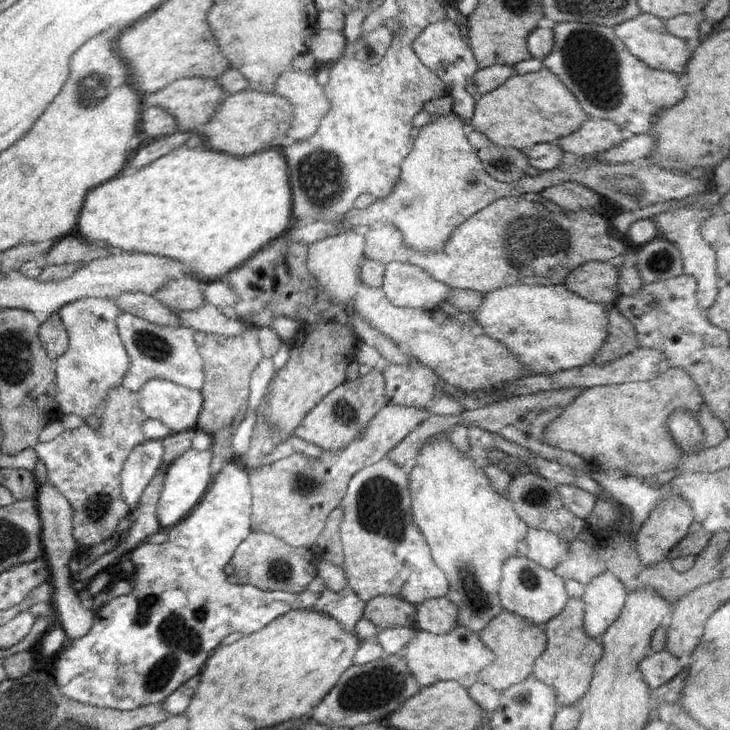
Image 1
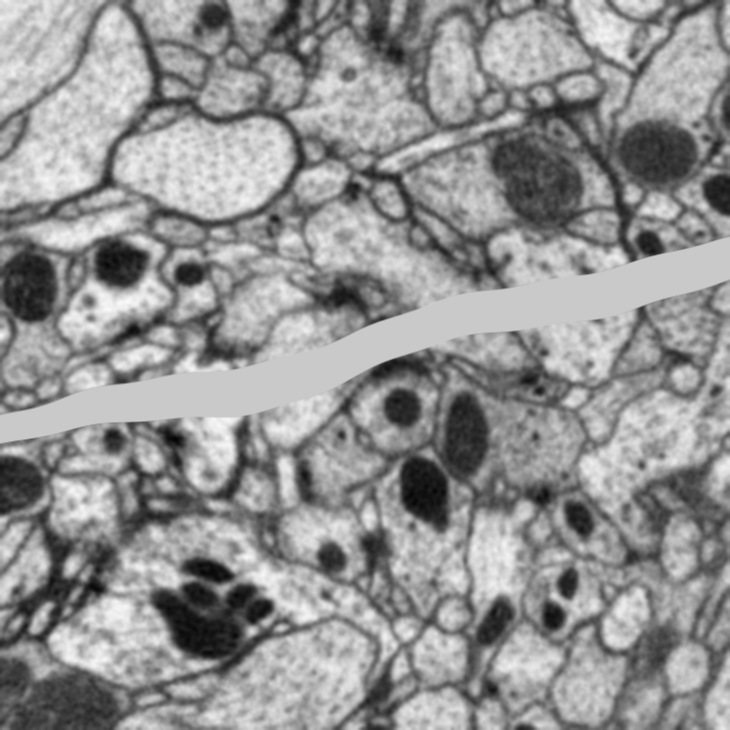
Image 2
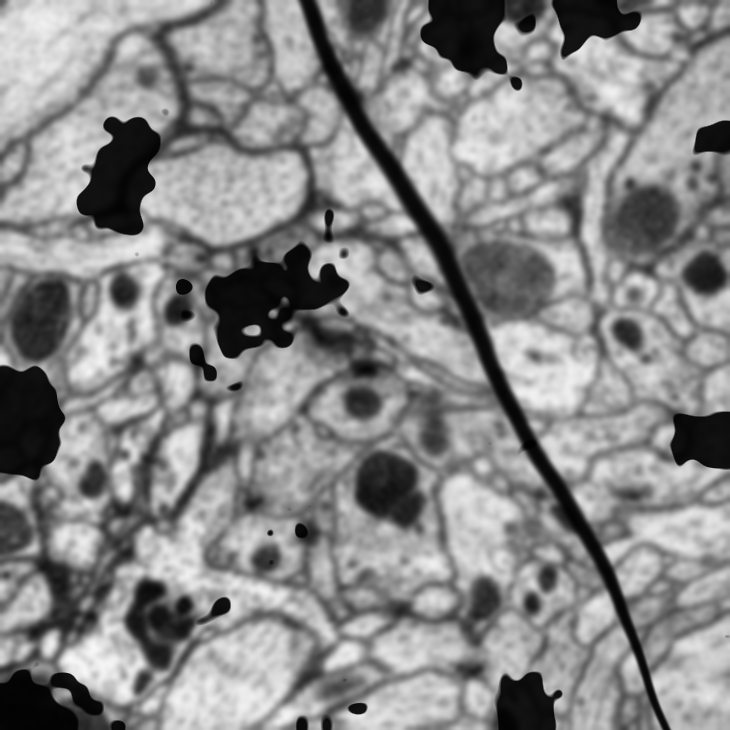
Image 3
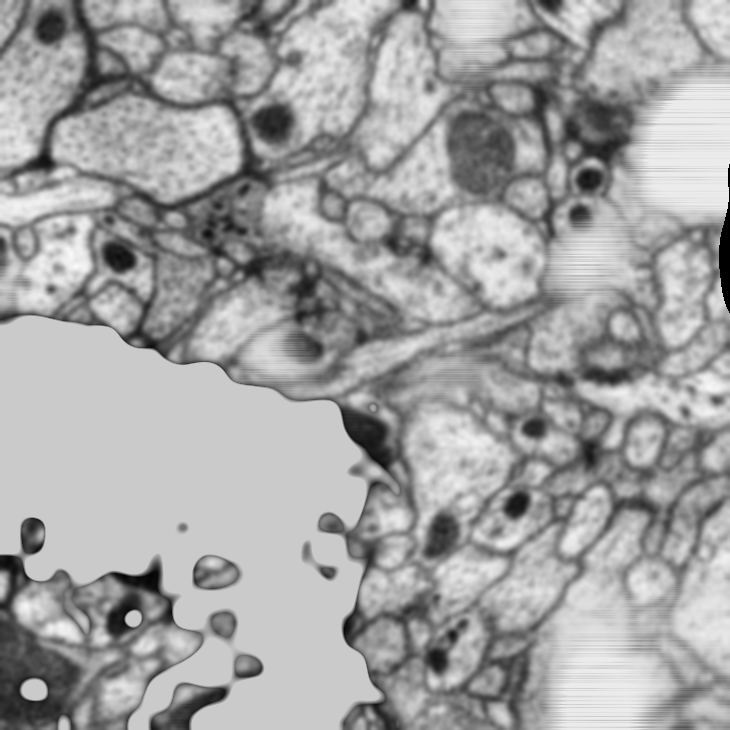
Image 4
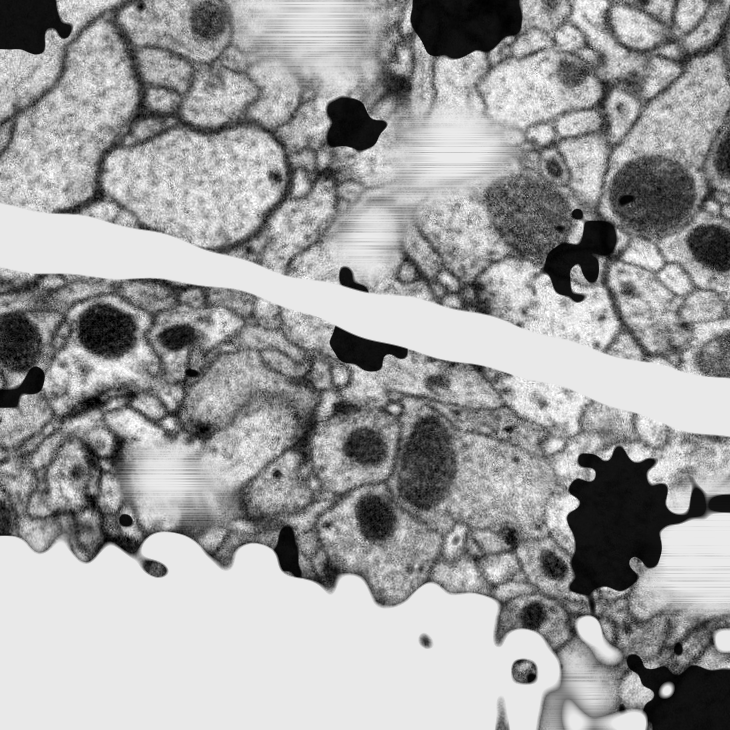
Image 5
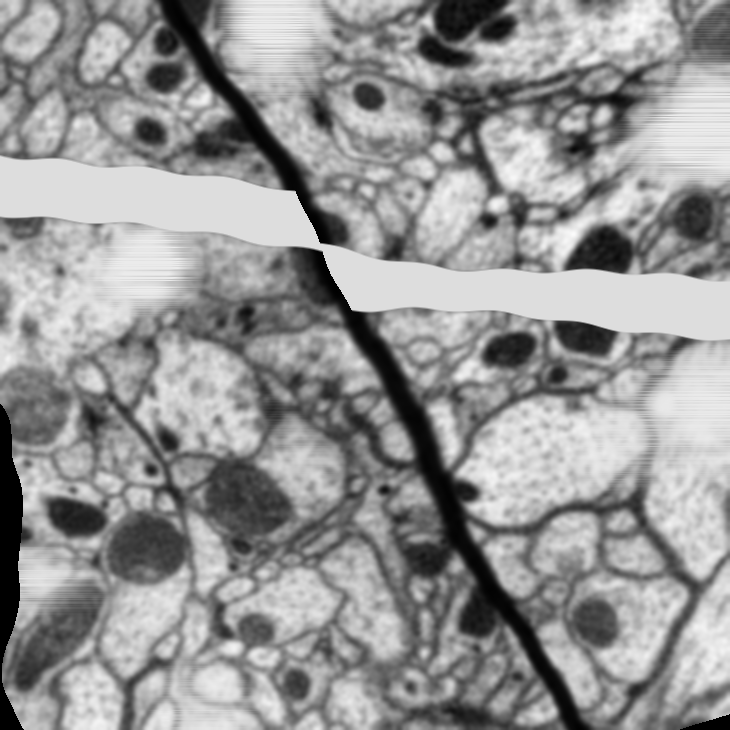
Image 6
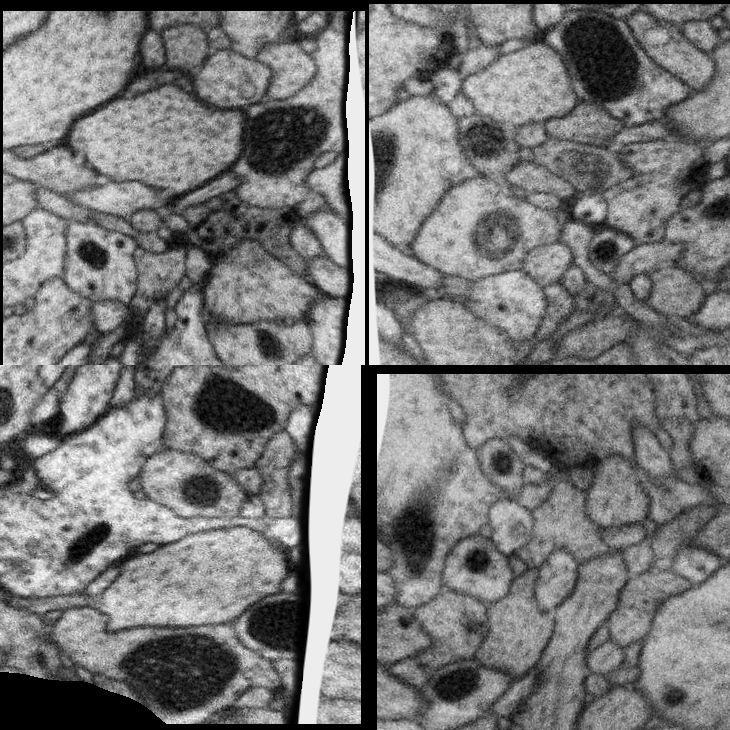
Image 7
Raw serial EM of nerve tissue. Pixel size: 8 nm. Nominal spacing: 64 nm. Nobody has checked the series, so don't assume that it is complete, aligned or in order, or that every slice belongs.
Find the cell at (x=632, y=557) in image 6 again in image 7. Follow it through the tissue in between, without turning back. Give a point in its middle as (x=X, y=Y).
(x=187, y=48)

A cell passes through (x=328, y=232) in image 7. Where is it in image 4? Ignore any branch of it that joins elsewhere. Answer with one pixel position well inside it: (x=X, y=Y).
(x=369, y=223)

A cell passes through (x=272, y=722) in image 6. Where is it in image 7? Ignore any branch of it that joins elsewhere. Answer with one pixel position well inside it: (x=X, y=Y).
(x=613, y=73)

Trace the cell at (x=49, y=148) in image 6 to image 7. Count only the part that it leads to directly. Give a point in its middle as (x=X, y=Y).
(x=616, y=498)

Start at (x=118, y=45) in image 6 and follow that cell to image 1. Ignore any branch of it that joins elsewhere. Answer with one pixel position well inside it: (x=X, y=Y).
(x=603, y=599)

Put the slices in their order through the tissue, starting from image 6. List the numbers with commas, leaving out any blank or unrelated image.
6, 5, 2, 3, 4, 1, 7

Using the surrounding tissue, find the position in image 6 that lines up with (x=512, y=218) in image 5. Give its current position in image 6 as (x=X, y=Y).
(x=256, y=493)

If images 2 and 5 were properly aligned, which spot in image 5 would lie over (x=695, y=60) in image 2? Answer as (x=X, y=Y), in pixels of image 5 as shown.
(x=705, y=98)

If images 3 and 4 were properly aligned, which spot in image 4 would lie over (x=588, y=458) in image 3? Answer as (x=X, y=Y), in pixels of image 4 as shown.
(x=564, y=352)

